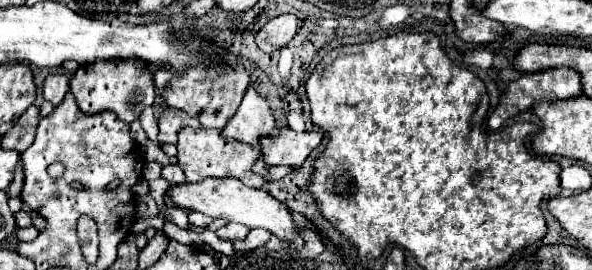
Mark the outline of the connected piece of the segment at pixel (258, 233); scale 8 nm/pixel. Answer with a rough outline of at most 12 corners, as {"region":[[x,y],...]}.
{"region":[[255,228],[235,244],[235,250],[253,250],[265,246],[271,232]]}

